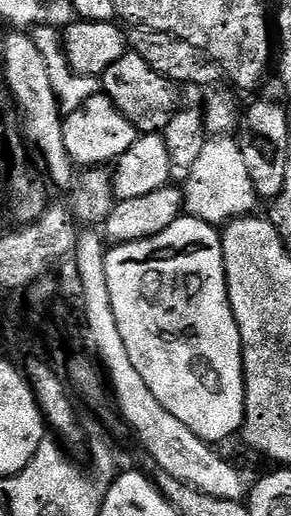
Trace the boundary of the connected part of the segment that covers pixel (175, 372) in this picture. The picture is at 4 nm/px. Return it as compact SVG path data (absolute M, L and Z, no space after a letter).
M183 215L175 223L171 223L167 231L159 231L159 235L142 241L132 241L126 245L114 244L106 252L105 258L107 259L107 287L111 291L111 307L115 311L115 323L119 323L119 335L123 335L123 344L131 355L131 363L135 363L135 371L143 375L147 387L151 387L151 392L155 394L155 399L159 399L159 403L163 403L163 407L167 407L167 411L171 411L171 415L179 419L179 423L191 427L191 431L195 431L199 439L218 443L217 441L227 440L232 433L234 436L245 422L245 367L241 363L239 327L235 323L235 315L231 311L229 302L221 233L206 221Z

